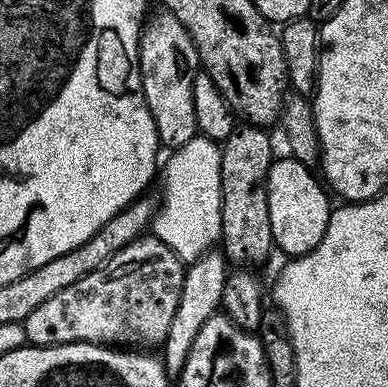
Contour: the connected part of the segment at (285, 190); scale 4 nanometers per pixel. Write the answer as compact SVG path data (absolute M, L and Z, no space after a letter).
M291 157L273 158L268 174L268 204L270 233L277 252L285 251L285 256L295 257L310 253L320 244L334 210L333 204L328 204L327 194L325 184L317 178L313 168Z

